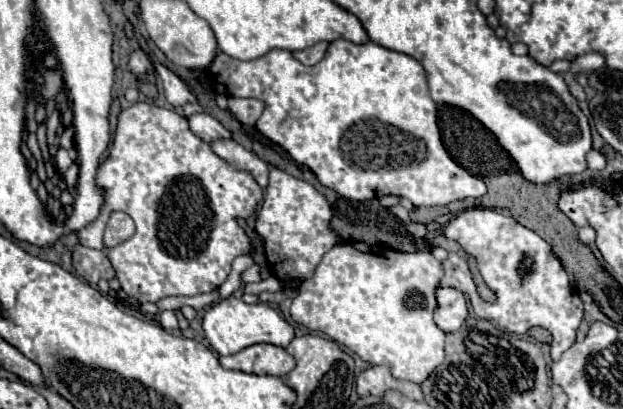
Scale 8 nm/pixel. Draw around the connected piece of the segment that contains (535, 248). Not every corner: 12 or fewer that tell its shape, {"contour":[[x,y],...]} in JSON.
{"contour":[[507,209],[458,213],[444,235],[496,303],[476,317],[574,345],[582,299],[540,235]]}

